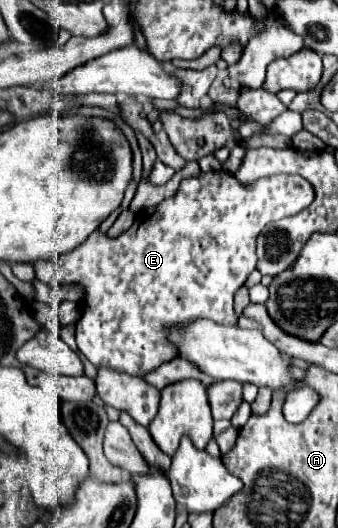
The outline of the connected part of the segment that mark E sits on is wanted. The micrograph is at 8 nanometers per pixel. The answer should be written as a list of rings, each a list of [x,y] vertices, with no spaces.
[[[203,172],[197,178],[183,180],[175,196],[141,210],[133,226],[121,236],[109,240],[105,234],[93,232],[89,240],[61,254],[57,260],[37,260],[35,276],[53,288],[61,288],[63,284],[81,284],[85,288],[87,298],[81,304],[81,318],[77,320],[77,346],[91,364],[143,376],[157,368],[157,364],[177,356],[173,344],[161,334],[165,324],[185,324],[193,318],[209,318],[219,324],[237,322],[233,296],[257,268],[255,248],[259,232],[273,220],[301,212],[311,202],[313,186],[301,176],[277,174],[243,186],[229,172]]]

